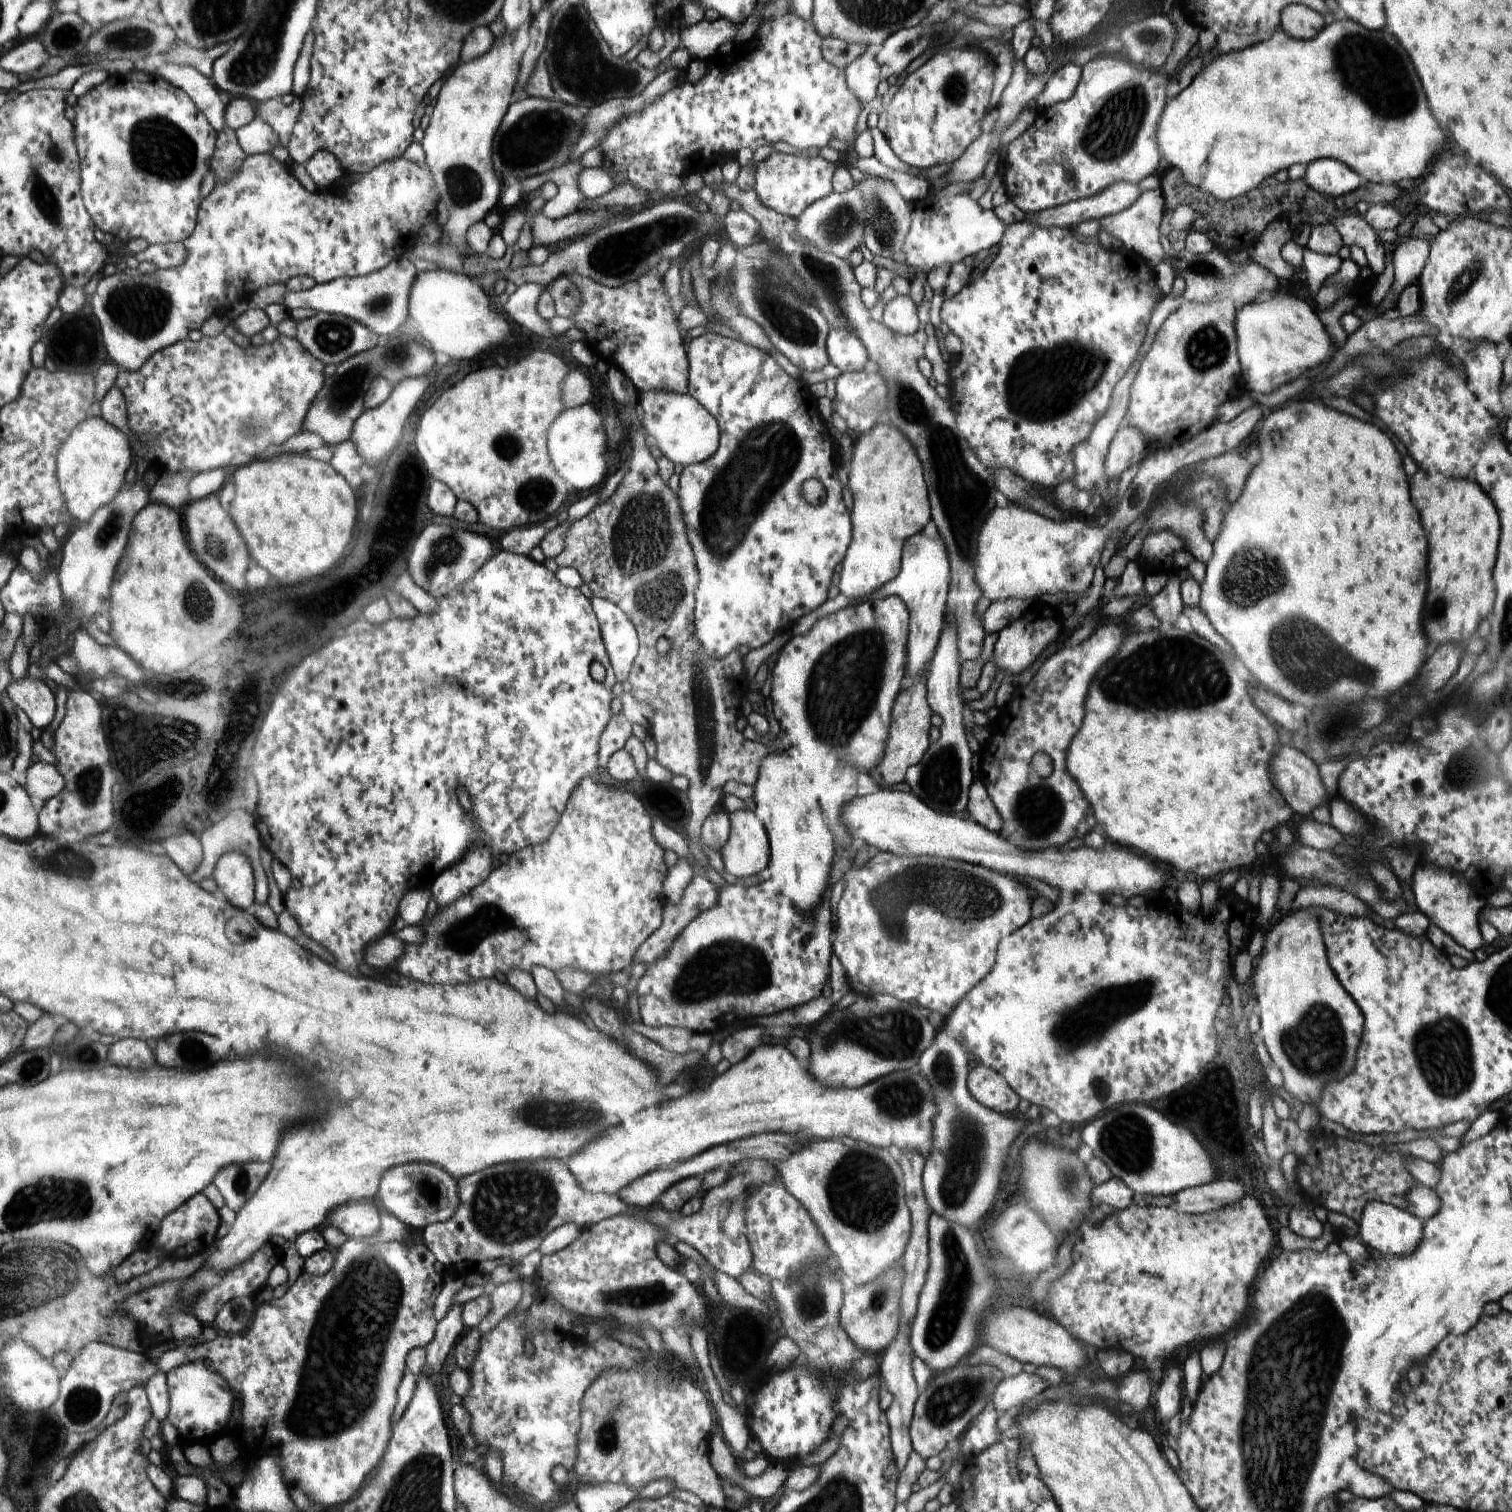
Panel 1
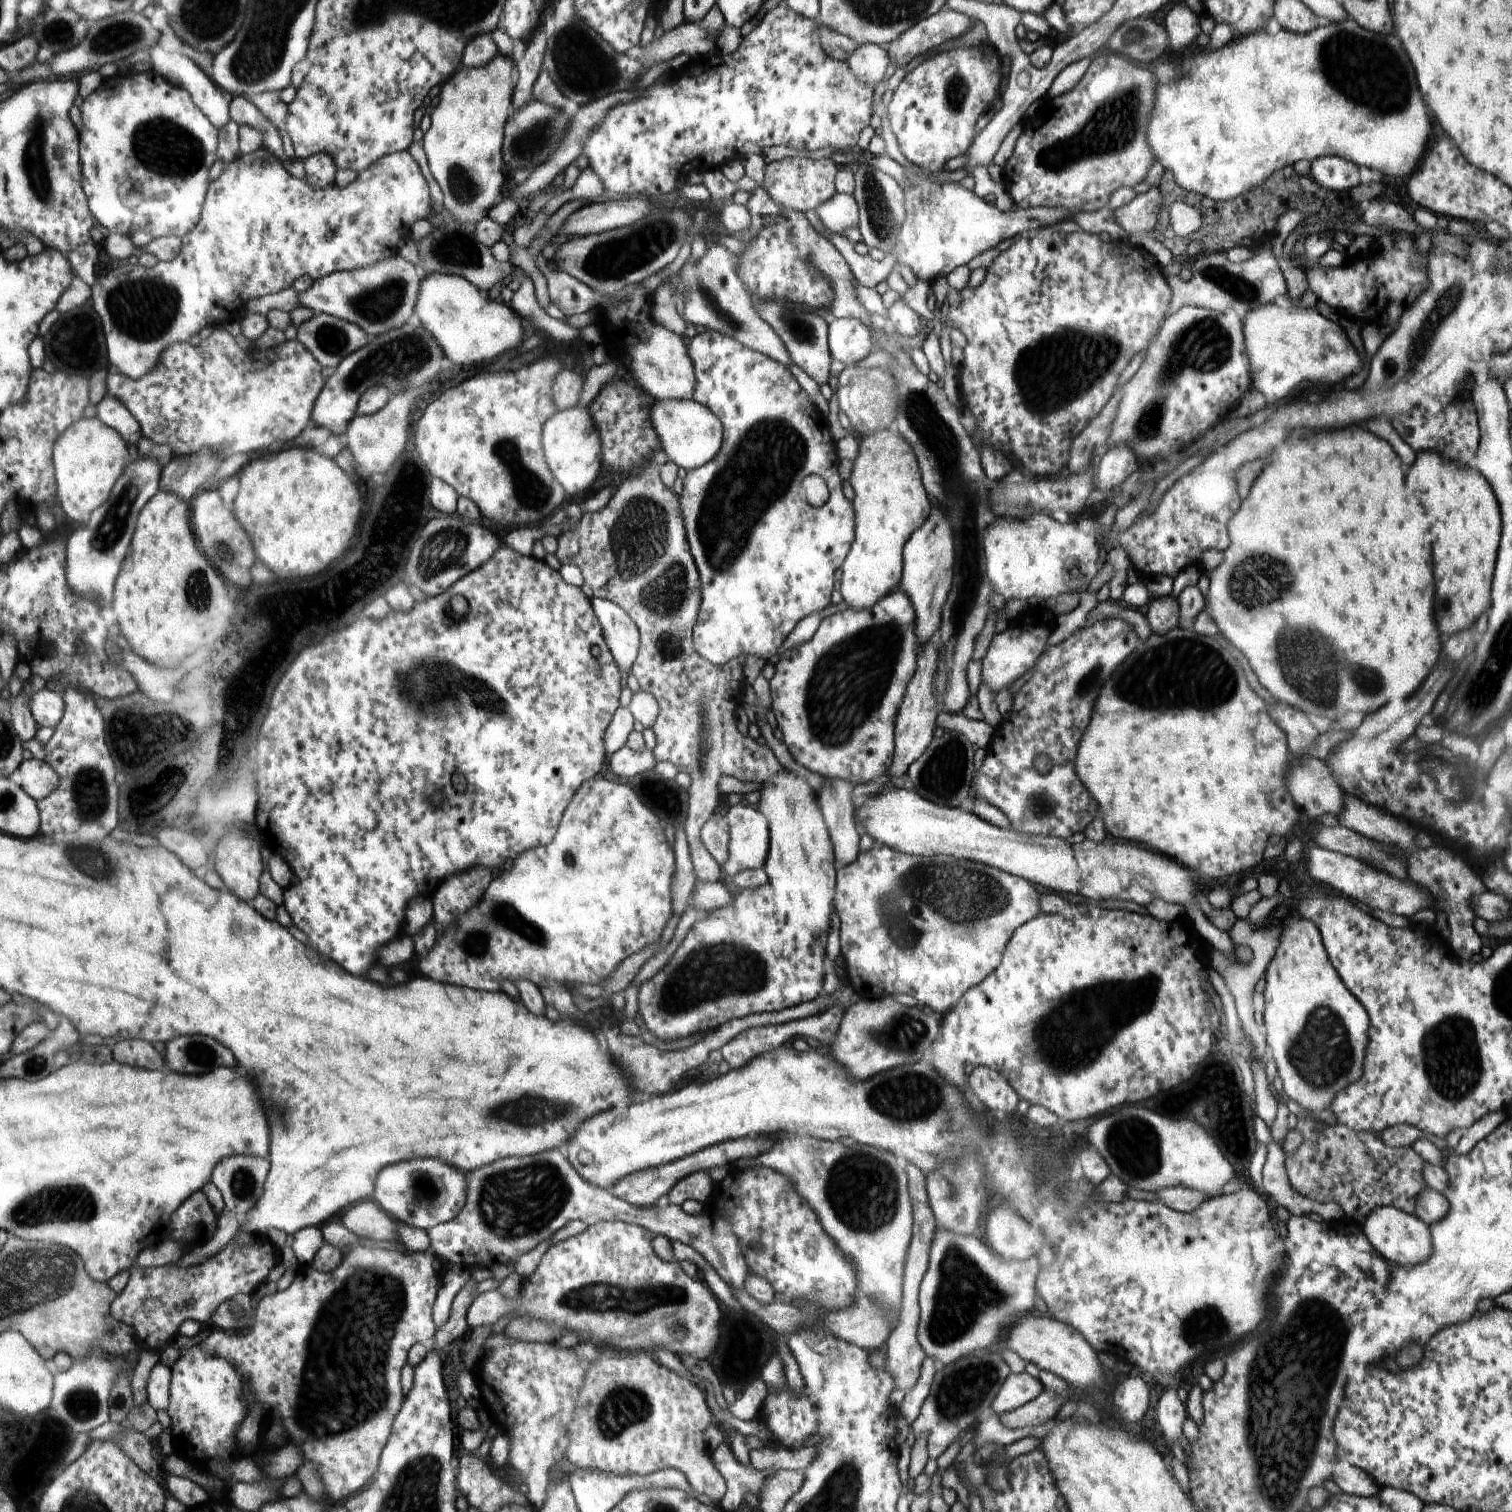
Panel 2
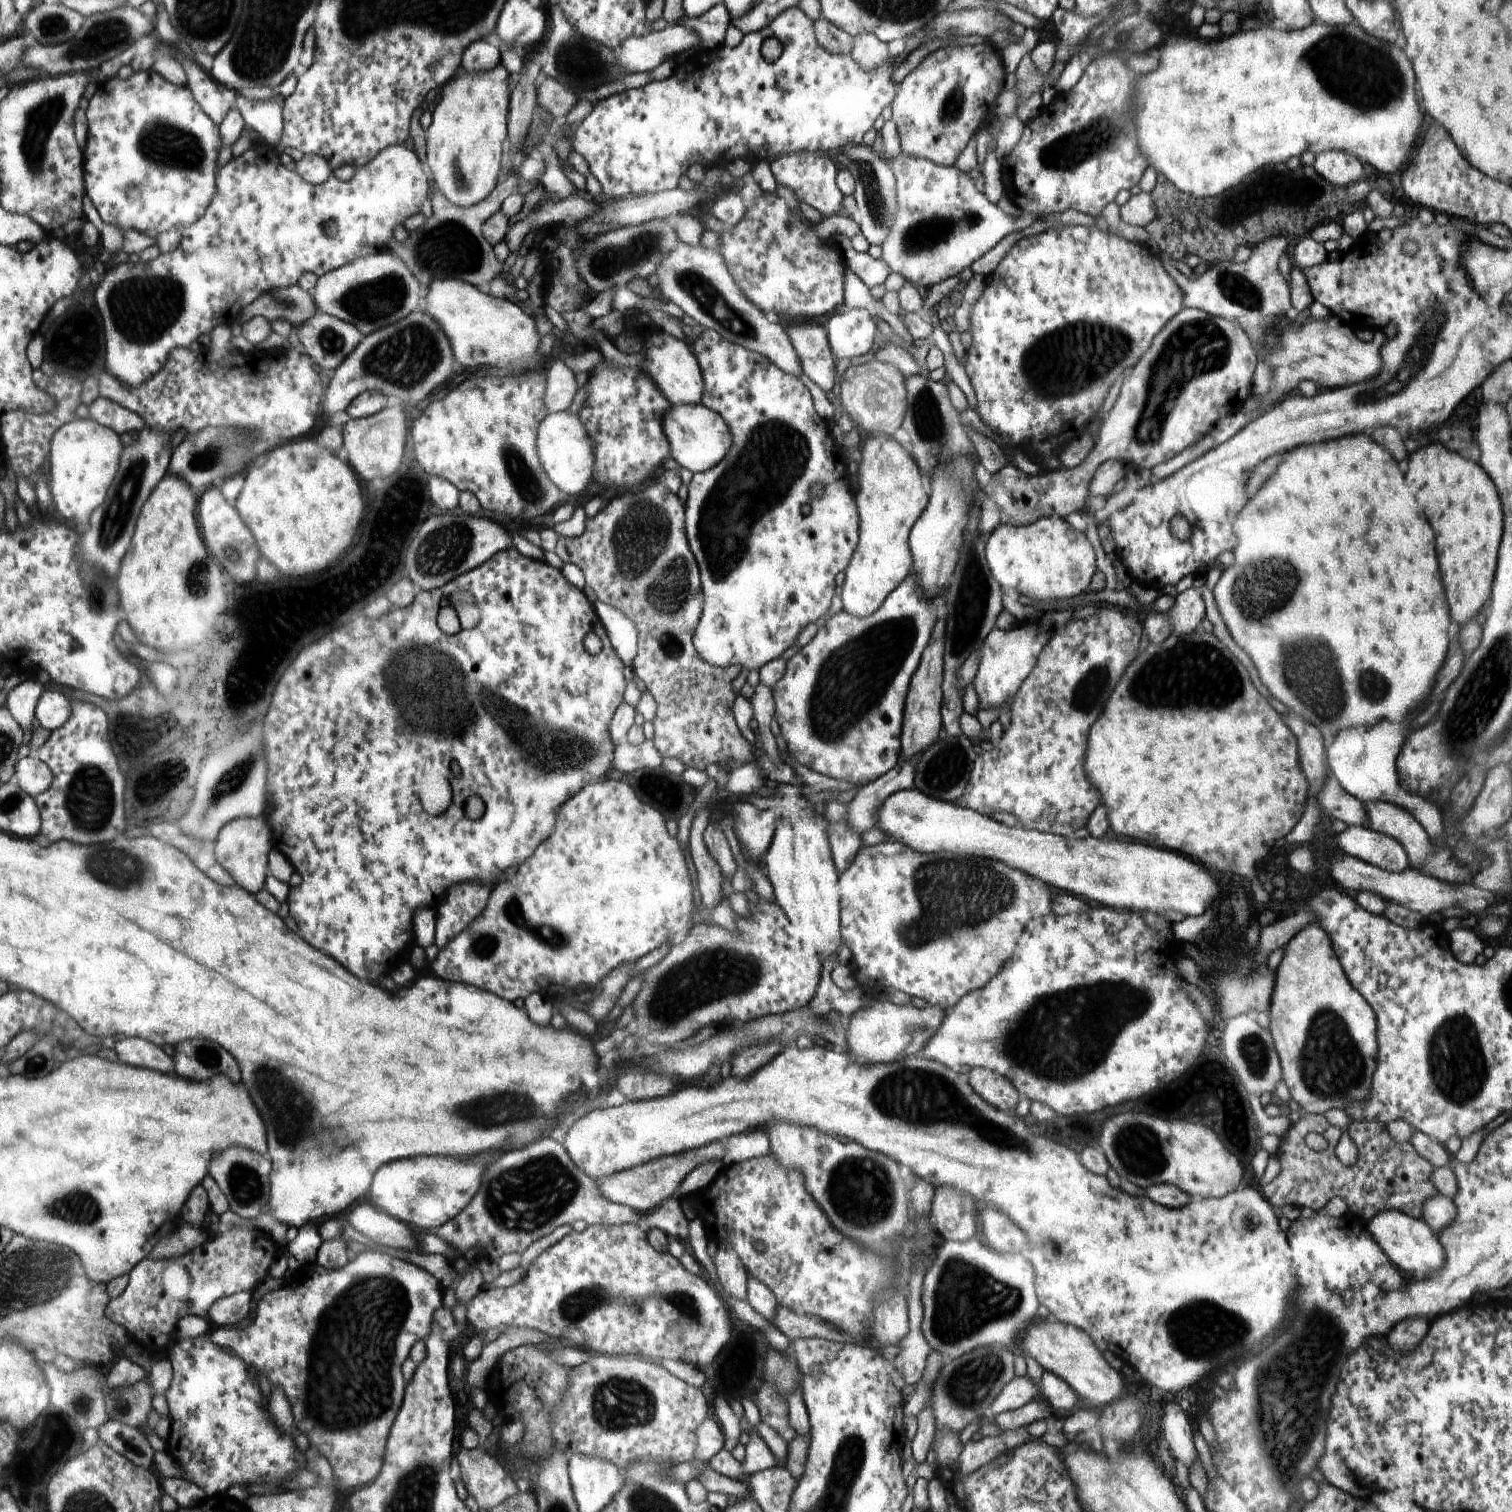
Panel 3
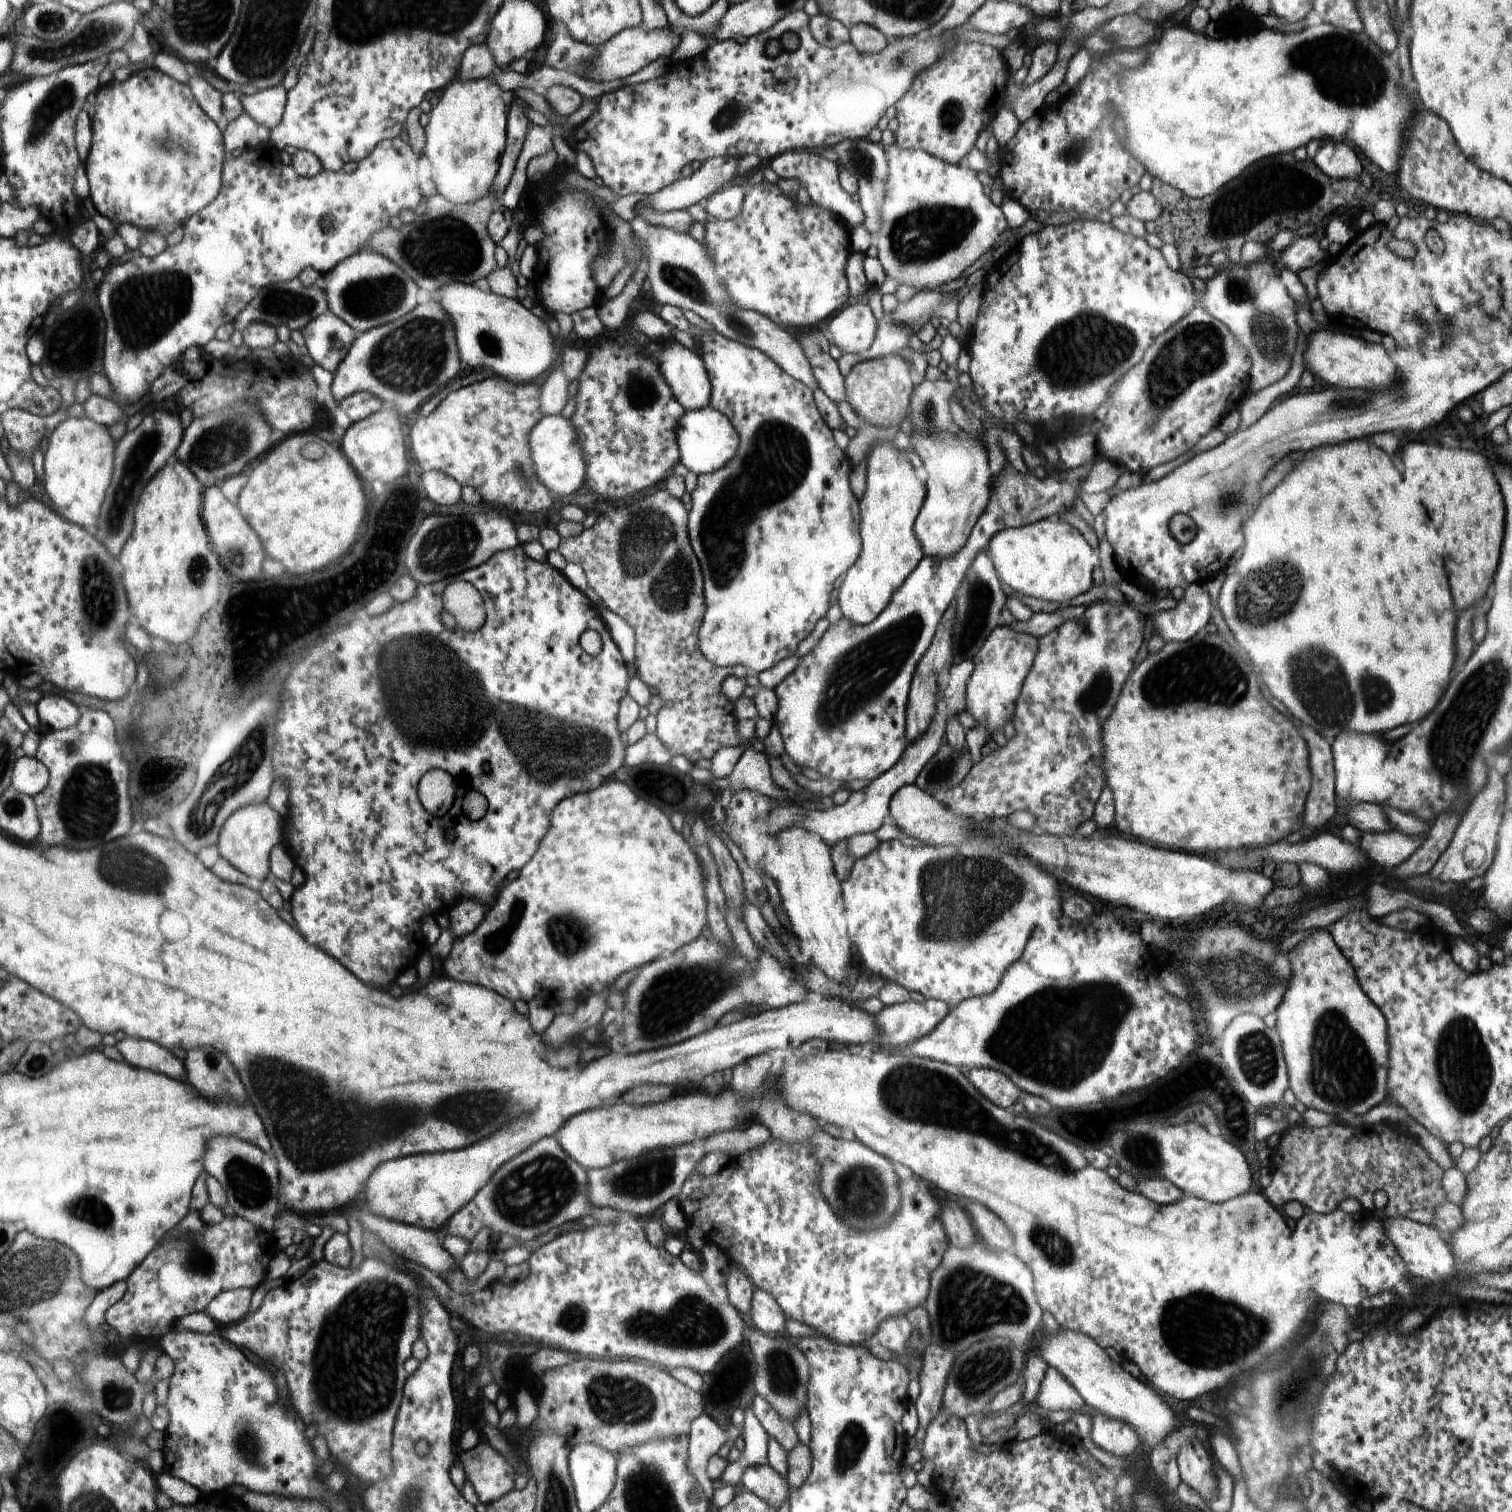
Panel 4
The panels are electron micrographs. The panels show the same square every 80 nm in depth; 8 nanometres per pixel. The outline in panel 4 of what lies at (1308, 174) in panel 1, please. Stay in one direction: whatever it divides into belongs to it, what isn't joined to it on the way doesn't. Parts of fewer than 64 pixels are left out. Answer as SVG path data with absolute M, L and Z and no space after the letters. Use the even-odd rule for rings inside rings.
M1327 141L1320 146L1313 160L1326 176L1332 178L1358 178L1364 170L1354 149L1342 142Z

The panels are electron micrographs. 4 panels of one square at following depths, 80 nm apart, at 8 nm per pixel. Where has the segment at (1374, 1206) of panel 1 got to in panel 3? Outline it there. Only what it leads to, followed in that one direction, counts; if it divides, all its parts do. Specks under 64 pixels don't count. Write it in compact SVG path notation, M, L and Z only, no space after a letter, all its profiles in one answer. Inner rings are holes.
M1387 1210L1371 1218L1367 1229L1373 1234L1378 1246L1384 1251L1390 1262L1408 1276L1426 1276L1444 1264L1444 1249L1437 1234L1422 1219L1397 1210Z

